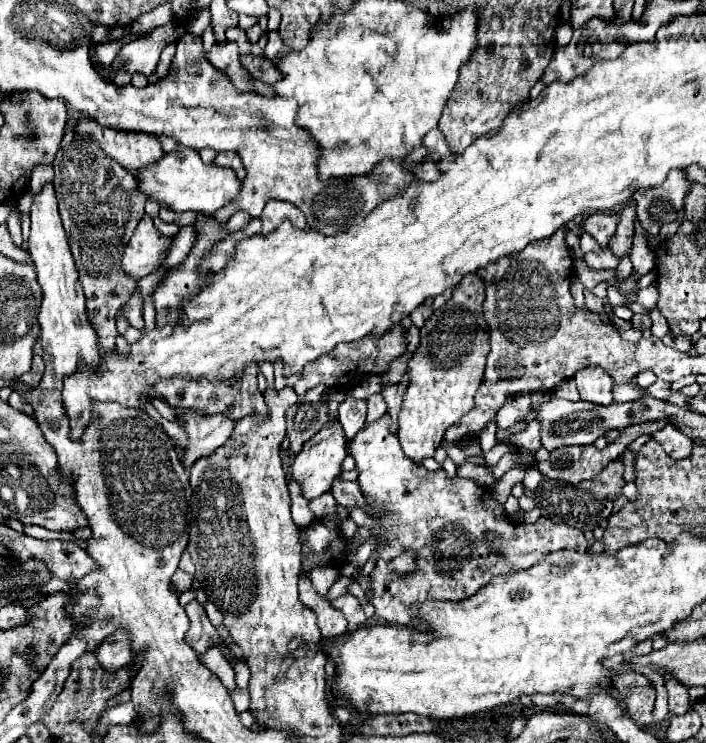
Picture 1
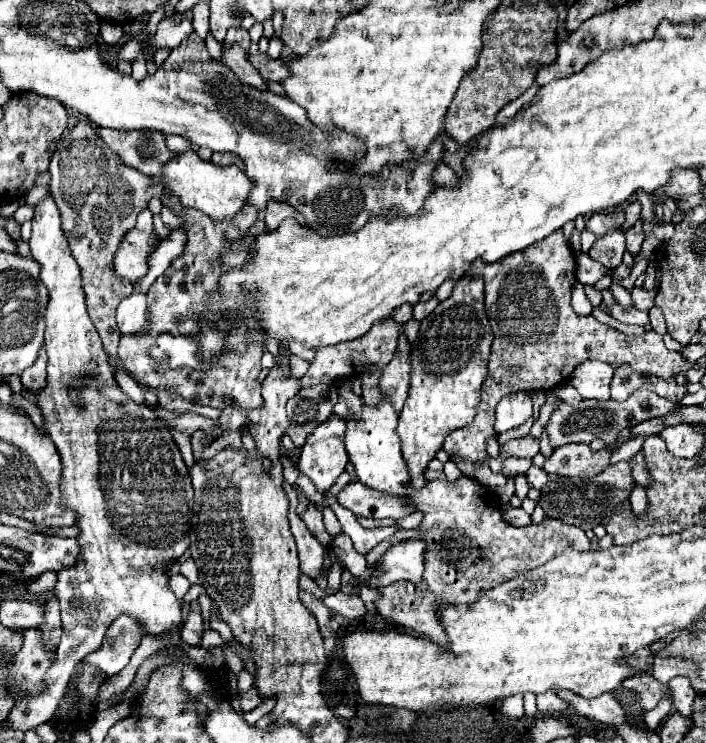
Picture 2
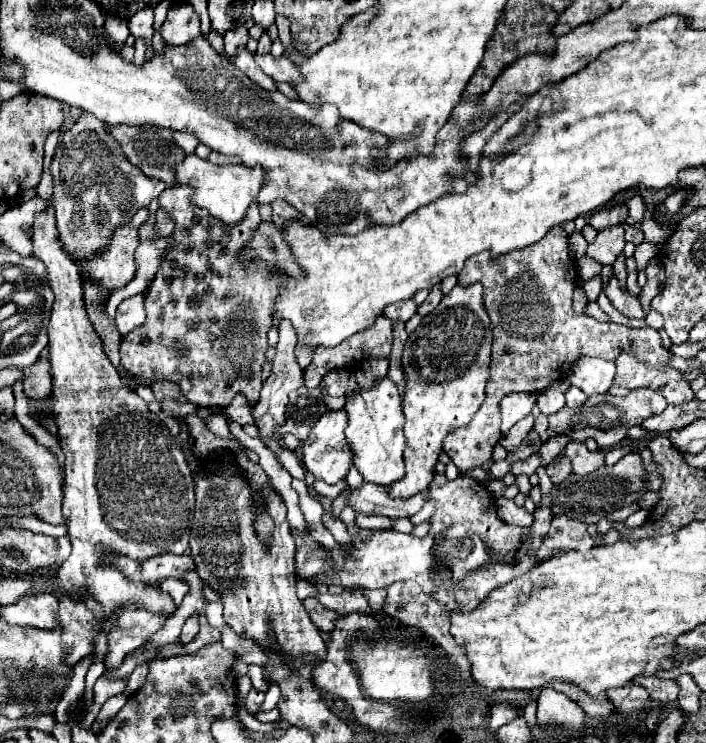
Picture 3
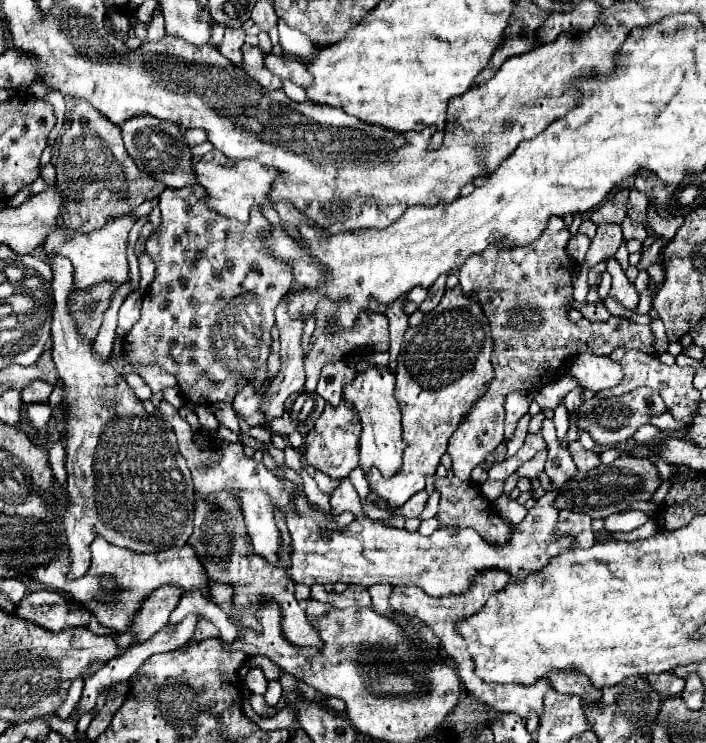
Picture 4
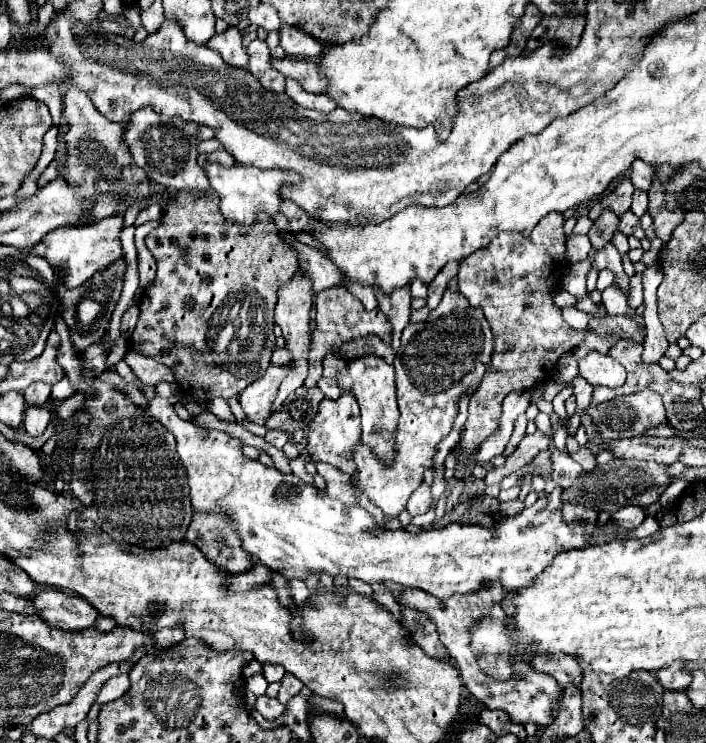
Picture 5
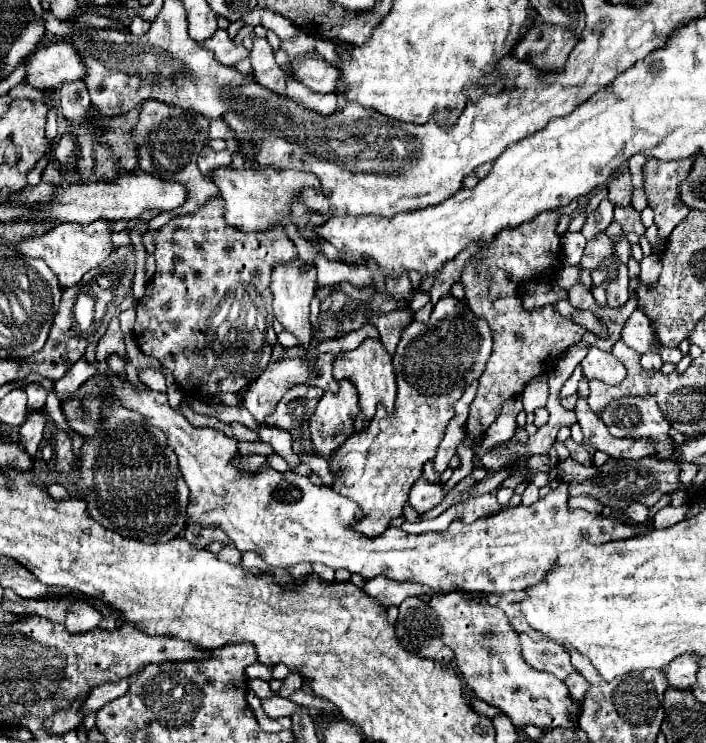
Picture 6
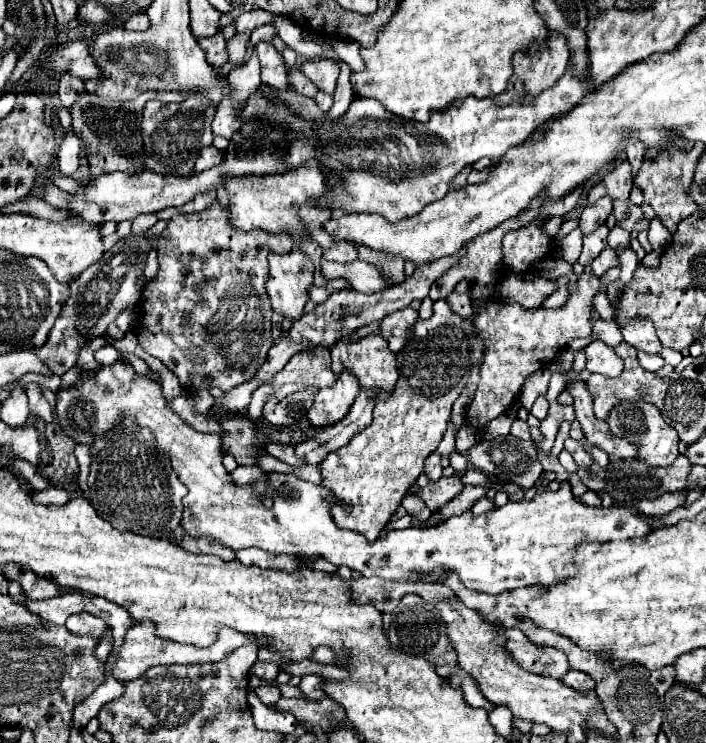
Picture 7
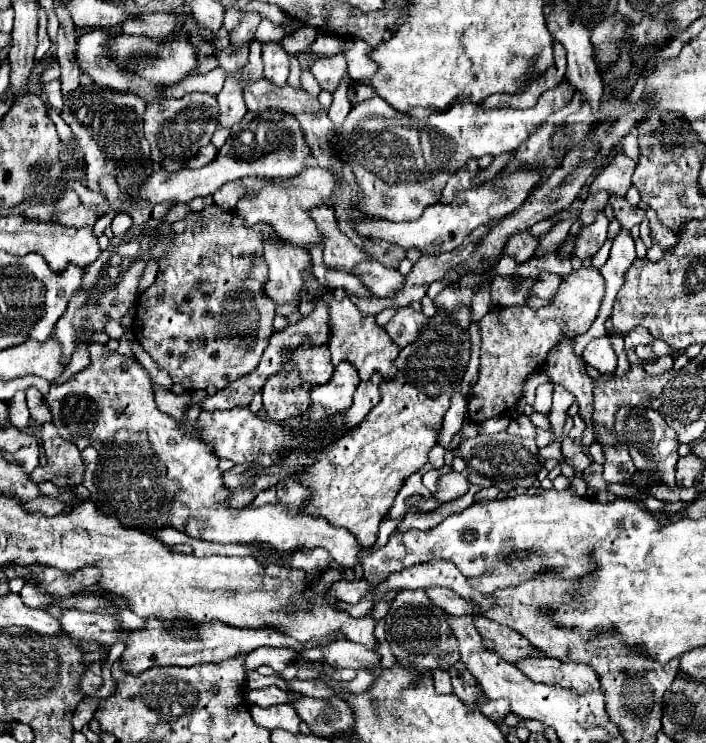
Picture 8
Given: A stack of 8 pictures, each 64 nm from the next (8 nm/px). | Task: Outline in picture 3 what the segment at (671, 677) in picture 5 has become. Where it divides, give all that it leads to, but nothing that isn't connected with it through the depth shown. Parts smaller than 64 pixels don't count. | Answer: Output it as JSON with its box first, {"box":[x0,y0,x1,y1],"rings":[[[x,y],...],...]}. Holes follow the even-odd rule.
{"box":[632,676,676,702],"rings":[[[636,676],[632,682],[646,688],[650,698],[656,702],[674,702],[676,700],[676,682],[674,680],[660,680],[656,676]]]}

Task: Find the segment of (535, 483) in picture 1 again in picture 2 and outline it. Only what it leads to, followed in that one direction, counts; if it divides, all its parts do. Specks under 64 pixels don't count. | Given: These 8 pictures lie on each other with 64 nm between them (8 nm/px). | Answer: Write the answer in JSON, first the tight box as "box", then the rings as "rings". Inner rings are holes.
{"box":[526,465,549,490],"rings":[[[532,465],[526,473],[526,478],[529,484],[538,490],[542,490],[548,482],[549,475],[542,468]]]}

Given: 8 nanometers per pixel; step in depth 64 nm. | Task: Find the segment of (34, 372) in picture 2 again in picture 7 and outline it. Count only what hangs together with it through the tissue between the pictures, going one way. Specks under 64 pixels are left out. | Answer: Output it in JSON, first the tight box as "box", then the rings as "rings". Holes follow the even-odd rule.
{"box":[26,384,52,422],"rings":[[[28,384],[26,386],[26,394],[28,394],[28,402],[30,402],[30,412],[38,418],[42,418],[44,422],[52,422],[52,408],[48,404],[48,400],[42,394],[42,388],[38,384]]]}

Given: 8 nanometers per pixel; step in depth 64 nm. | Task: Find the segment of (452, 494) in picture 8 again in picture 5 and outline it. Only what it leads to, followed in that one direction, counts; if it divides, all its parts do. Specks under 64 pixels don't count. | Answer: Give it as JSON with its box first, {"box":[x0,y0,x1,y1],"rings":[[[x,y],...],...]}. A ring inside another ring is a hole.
{"box":[406,482,430,516],"rings":[[[424,482],[408,500],[406,504],[406,510],[410,516],[418,516],[418,514],[424,514],[428,512],[428,506],[430,506],[430,488],[428,484]]]}

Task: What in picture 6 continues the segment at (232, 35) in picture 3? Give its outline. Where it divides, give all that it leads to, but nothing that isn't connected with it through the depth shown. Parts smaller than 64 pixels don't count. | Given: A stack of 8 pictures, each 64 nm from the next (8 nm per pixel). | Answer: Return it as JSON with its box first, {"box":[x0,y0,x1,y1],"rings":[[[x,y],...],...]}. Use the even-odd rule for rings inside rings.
{"box":[212,30,248,66],"rings":[[[218,30],[212,36],[212,52],[226,66],[234,66],[234,64],[242,62],[244,58],[248,58],[248,50],[242,44],[240,46],[234,44],[234,40],[228,36],[226,30]]]}

